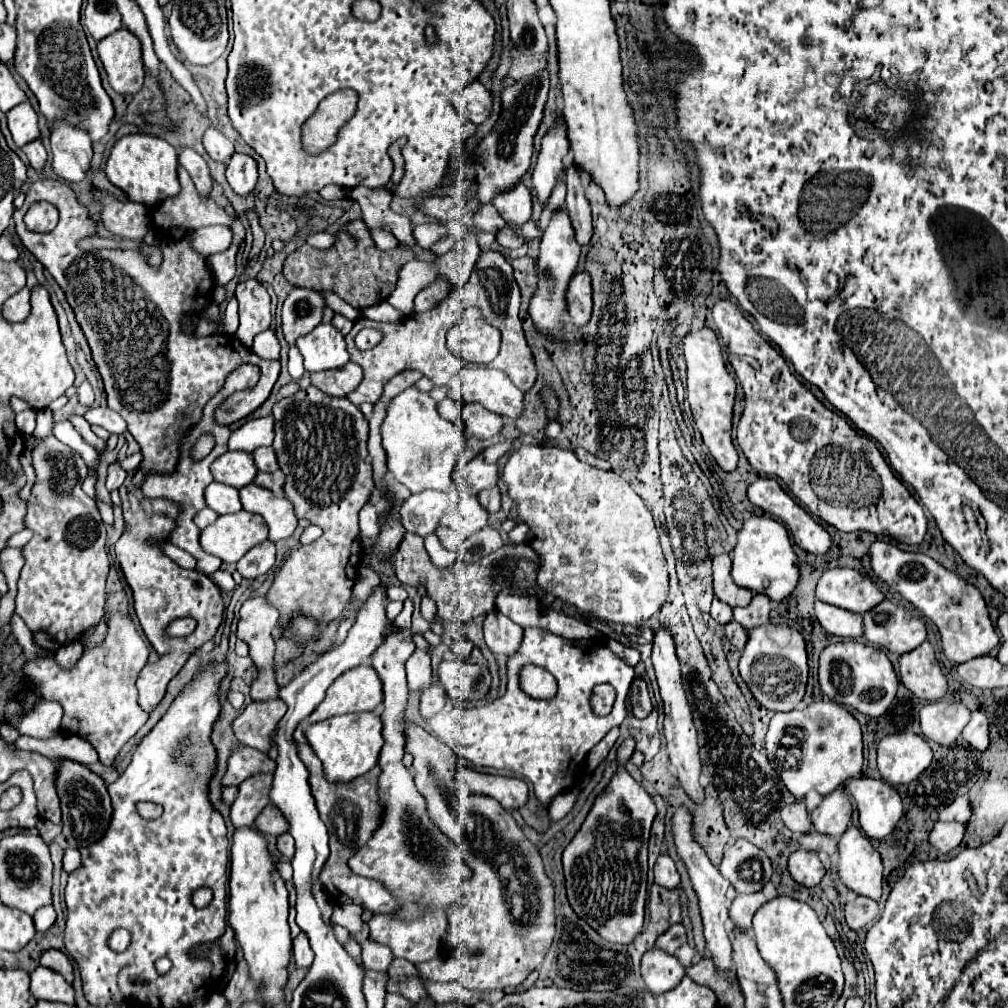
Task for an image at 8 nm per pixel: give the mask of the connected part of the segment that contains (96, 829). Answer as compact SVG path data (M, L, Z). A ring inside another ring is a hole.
M62 761L62 773L58 775L58 795L62 801L62 827L64 827L62 833L66 841L78 849L102 839L112 819L110 795L106 791L104 781L96 773L92 773L86 765Z

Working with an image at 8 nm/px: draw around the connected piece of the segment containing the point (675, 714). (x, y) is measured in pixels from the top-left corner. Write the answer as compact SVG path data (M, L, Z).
M660 627L654 633L652 641L652 663L656 669L656 679L660 687L660 695L664 701L664 737L666 737L666 749L670 753L670 763L678 771L678 781L684 789L684 793L694 801L702 803L704 801L704 789L700 785L700 759L698 759L698 743L696 743L696 729L692 723L692 713L690 705L686 701L686 693L682 687L680 679L680 663L676 657L676 643L668 627Z

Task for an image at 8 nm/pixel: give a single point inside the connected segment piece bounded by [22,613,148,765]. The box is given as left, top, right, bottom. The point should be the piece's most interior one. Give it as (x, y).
(98, 695)

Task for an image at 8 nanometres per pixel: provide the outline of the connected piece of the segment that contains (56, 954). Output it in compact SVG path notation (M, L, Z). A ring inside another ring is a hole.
M48 949L48 951L44 951L44 955L42 955L42 959L40 959L40 965L58 971L58 973L60 973L66 981L70 981L70 983L72 983L72 979L74 979L74 969L72 969L70 959L66 957L66 953L62 953L62 951L58 951L58 949Z

